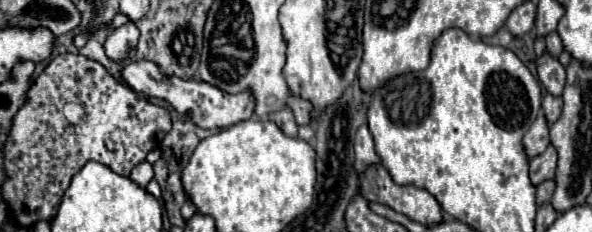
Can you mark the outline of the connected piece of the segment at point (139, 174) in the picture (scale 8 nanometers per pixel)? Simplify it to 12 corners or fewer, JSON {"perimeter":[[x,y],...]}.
{"perimeter":[[140,163],[132,169],[130,179],[146,187],[154,169],[150,163]]}

